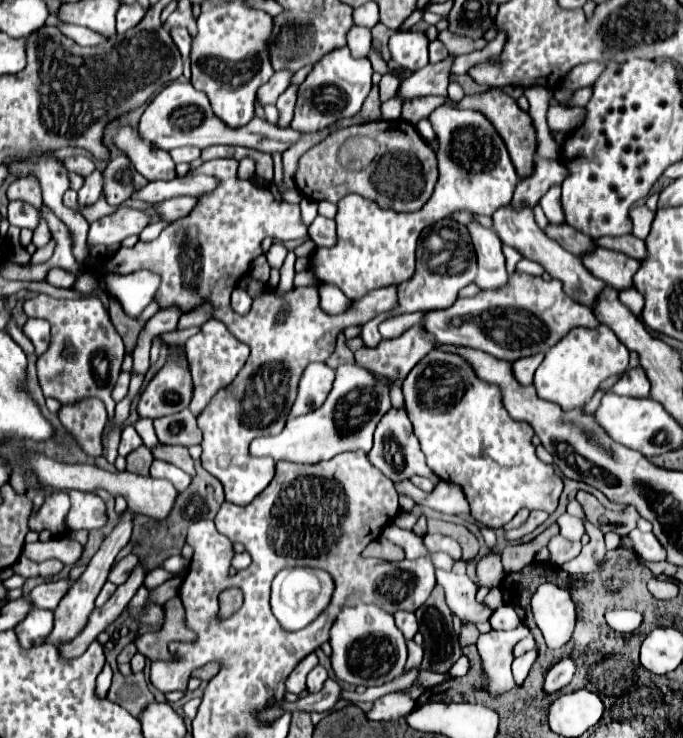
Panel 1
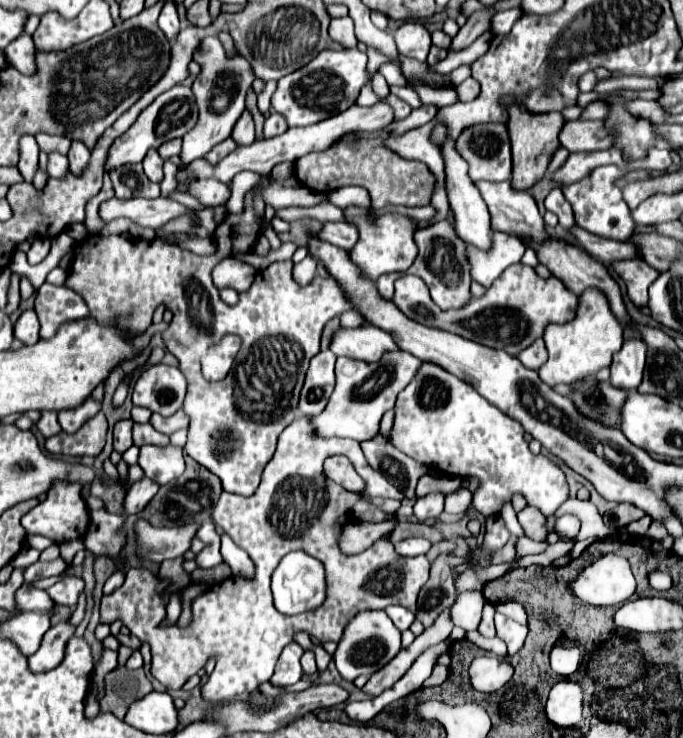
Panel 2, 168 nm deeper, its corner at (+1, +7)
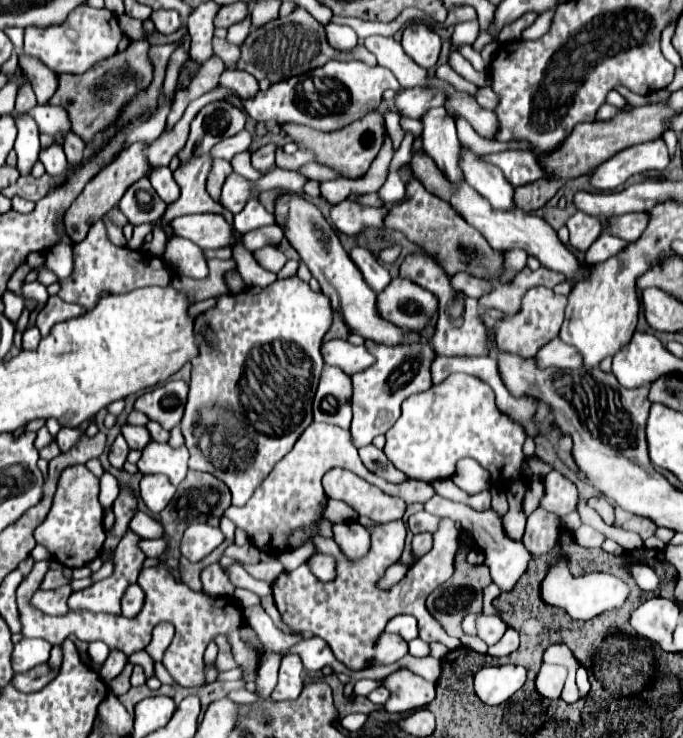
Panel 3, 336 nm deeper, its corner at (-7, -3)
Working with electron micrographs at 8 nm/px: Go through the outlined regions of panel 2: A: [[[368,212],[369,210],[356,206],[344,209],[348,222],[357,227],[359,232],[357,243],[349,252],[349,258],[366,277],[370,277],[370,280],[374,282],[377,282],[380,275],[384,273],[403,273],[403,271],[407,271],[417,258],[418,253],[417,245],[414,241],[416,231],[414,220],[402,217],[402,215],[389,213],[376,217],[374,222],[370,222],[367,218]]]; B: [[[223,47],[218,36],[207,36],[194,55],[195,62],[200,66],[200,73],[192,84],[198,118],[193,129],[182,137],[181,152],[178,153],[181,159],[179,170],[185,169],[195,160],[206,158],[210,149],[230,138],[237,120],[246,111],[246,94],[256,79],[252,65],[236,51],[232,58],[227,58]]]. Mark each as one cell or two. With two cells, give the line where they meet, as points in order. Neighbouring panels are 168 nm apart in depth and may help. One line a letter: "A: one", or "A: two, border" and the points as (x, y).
A: one
B: one

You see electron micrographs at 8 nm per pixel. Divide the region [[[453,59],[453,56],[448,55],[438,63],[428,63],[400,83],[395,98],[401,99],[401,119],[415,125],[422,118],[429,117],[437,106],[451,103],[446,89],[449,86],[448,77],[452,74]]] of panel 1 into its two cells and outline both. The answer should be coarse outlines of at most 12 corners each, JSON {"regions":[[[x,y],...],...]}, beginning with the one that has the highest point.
{"regions":[[[451,62],[413,71],[395,98],[406,103],[426,96],[447,97]],[[426,96],[402,103],[401,119],[415,125],[449,98]]]}

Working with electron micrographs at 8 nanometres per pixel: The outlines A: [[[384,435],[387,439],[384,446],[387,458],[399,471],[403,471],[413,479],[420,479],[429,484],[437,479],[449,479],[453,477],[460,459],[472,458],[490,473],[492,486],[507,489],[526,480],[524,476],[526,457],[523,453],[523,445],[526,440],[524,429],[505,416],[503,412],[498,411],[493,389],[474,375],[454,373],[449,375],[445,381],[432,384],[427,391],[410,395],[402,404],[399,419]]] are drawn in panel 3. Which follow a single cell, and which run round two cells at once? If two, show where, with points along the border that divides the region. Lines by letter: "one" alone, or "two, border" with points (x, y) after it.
A: one

